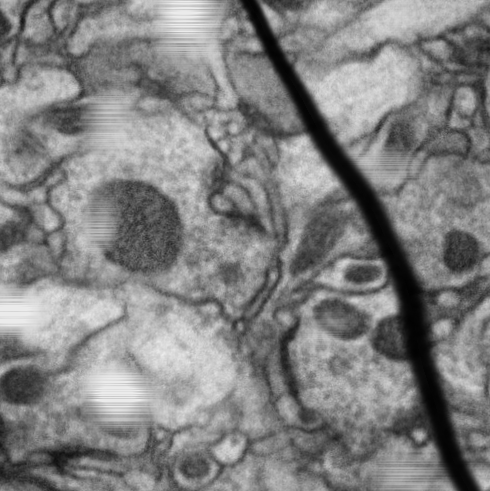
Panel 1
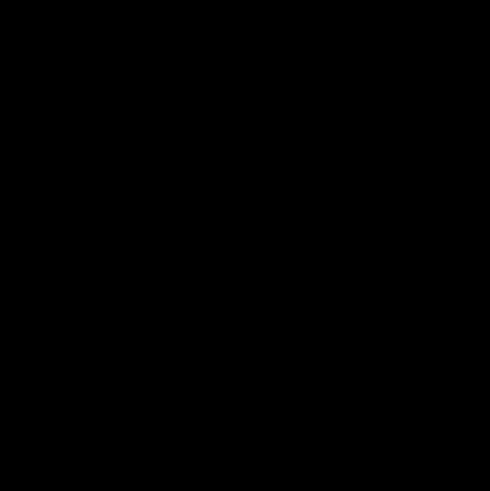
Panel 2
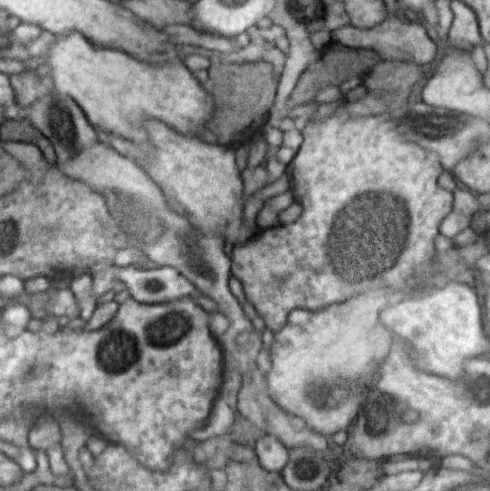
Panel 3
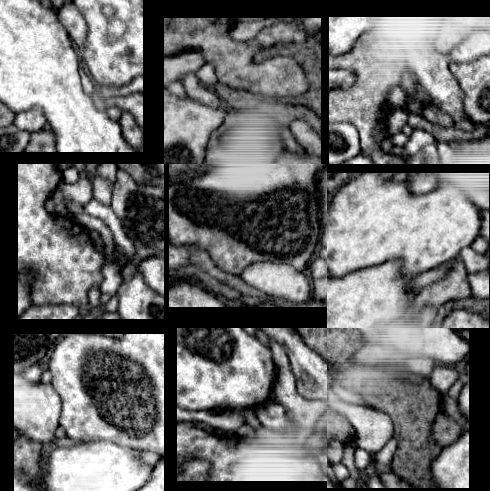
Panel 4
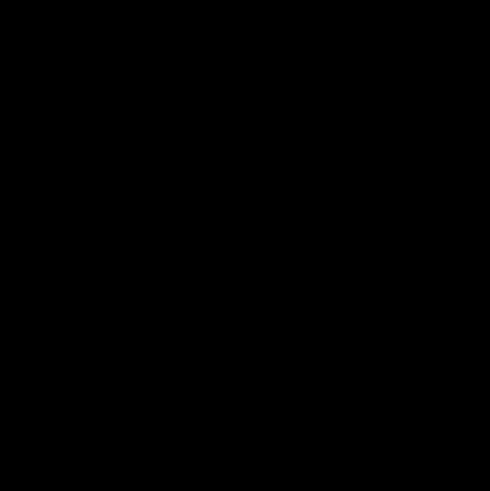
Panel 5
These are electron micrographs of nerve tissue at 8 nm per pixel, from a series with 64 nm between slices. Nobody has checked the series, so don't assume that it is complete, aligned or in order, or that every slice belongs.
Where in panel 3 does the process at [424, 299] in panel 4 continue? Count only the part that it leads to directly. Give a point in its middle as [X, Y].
[28, 87]

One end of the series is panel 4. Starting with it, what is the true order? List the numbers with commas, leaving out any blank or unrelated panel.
4, 1, 3

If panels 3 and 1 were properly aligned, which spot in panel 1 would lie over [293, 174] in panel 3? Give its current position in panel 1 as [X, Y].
[217, 164]

